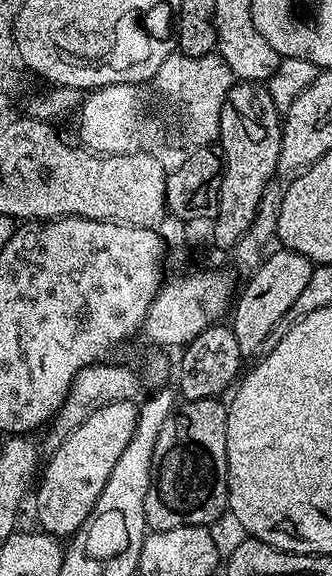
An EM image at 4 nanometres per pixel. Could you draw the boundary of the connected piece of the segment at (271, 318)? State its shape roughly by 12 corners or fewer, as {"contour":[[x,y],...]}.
{"contour":[[284,247],[264,258],[231,310],[242,358],[264,346],[315,268]]}

